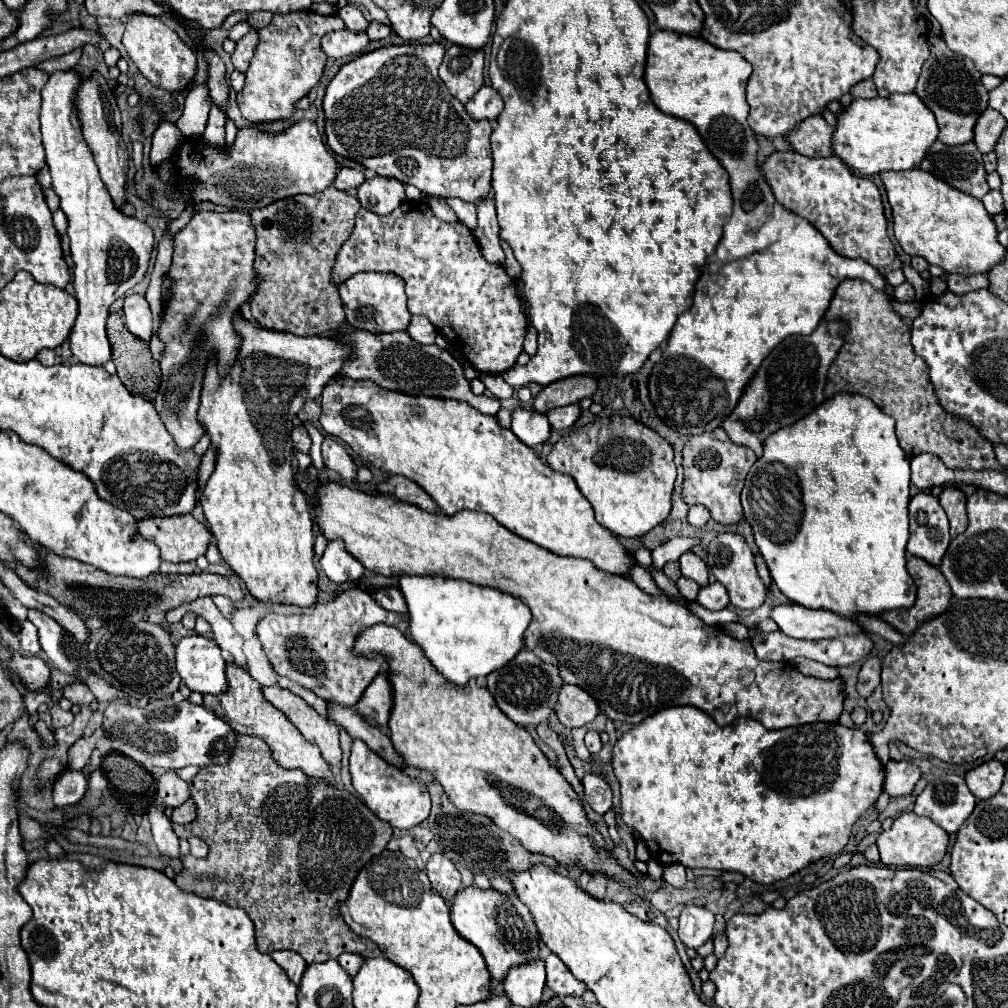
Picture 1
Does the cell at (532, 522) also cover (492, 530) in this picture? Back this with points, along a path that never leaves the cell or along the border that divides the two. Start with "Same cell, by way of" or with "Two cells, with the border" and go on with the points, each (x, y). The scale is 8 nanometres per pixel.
Two cells, with the border (458, 512), (472, 510), (490, 514), (499, 524), (502, 524), (513, 534), (518, 534), (521, 538), (525, 538), (525, 540), (534, 542), (557, 554)

